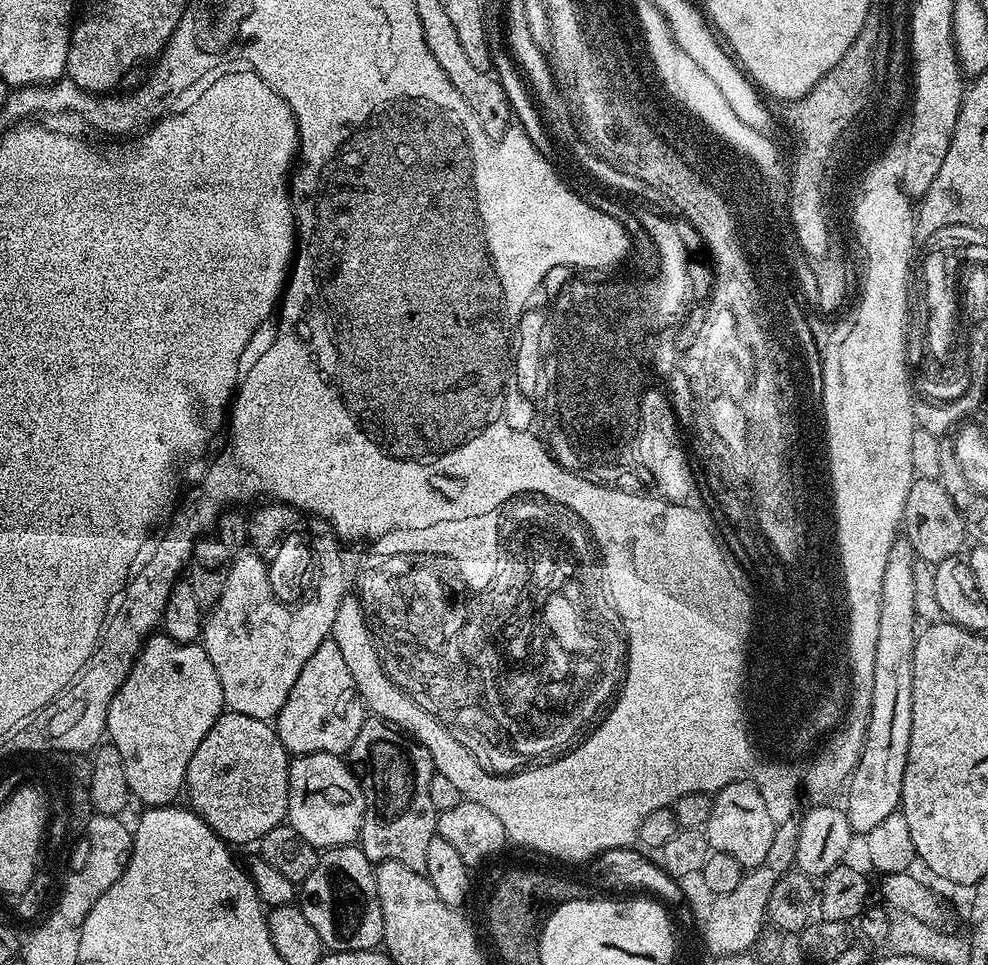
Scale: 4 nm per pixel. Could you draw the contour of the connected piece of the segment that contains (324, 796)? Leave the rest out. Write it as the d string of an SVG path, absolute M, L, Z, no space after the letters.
M319 752L295 757L288 765L286 820L317 850L355 845L360 839L360 827L364 821L364 792L357 773L334 754Z

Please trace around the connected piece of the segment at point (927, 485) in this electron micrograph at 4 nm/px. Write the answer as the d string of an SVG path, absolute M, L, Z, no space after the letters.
M930 478L913 479L910 494L906 494L902 536L919 559L938 565L946 558L957 555L964 544L964 524L966 528L965 513L954 506L950 494L946 494L946 486Z

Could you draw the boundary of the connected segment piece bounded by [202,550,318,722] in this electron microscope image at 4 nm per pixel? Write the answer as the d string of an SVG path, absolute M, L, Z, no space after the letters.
M237 551L231 557L225 589L207 613L202 643L210 662L214 662L214 670L218 670L218 682L222 682L225 705L238 714L250 714L250 718L272 722L282 710L290 690L294 688L294 682L298 682L302 666L310 662L314 650L318 650L318 645L312 632L304 632L304 636L292 636L292 618L285 612L288 605L279 601L271 590L269 565L264 560L260 561L259 551L244 551Z

